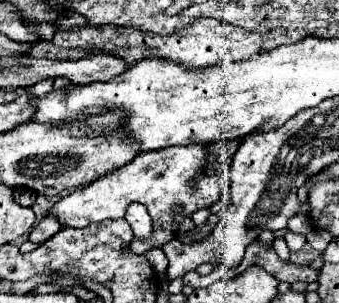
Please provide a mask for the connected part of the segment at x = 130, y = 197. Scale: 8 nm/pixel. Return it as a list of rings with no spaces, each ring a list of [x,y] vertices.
[[[217,142],[211,146],[169,146],[153,152],[141,152],[131,166],[123,166],[121,170],[107,174],[105,178],[91,182],[85,188],[77,188],[69,196],[65,196],[61,202],[55,204],[51,214],[59,218],[63,226],[73,226],[73,228],[85,228],[93,222],[103,222],[103,220],[115,220],[123,218],[125,210],[131,202],[143,204],[151,218],[153,218],[153,232],[149,238],[133,238],[131,250],[135,254],[145,254],[153,248],[161,248],[169,240],[177,238],[179,232],[179,222],[177,222],[177,212],[183,216],[191,216],[195,210],[209,208],[213,202],[221,198],[221,184],[217,174],[207,174],[211,170],[211,152],[221,154],[227,152],[227,142]]]

